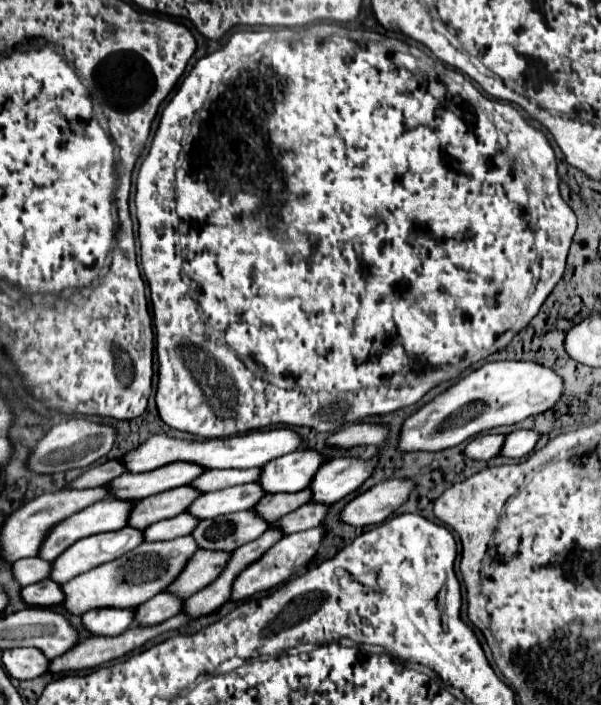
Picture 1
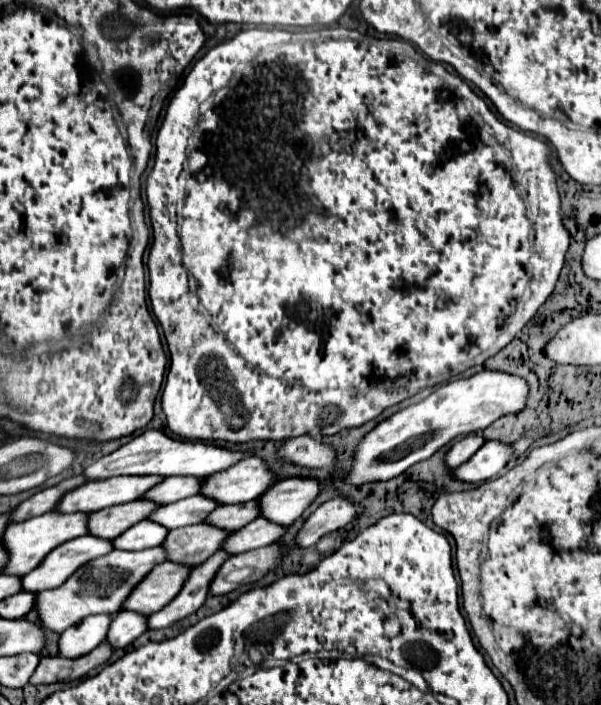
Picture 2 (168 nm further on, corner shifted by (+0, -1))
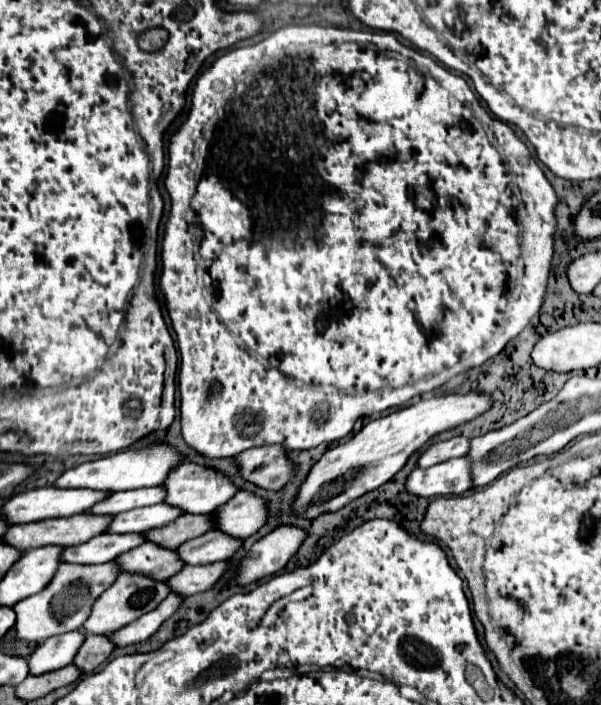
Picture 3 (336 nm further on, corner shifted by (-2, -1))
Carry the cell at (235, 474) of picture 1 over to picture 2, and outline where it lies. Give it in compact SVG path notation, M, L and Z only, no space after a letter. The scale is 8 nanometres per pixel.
M171 476L165 478L161 484L157 484L155 488L151 488L151 492L147 492L143 498L149 498L157 504L171 504L189 496L199 494L199 488L203 486L205 478L195 480L195 476Z

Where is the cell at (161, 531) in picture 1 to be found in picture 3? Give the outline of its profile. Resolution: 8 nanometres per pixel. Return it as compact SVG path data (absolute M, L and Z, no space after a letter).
M101 534L101 536L93 536L93 540L87 540L85 544L63 548L61 562L65 564L105 564L143 542L145 538L141 534L123 534L123 536L121 534Z

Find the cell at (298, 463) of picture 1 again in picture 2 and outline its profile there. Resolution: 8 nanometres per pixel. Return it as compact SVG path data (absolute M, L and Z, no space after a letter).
M251 456L229 470L207 476L201 494L215 498L221 504L243 504L257 500L277 480L279 478L271 472L263 458Z

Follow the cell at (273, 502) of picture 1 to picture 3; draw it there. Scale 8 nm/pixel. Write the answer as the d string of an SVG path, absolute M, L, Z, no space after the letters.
M187 514L187 516L179 516L177 520L173 520L173 524L165 524L161 528L151 528L149 532L143 532L147 542L153 544L161 544L165 548L177 548L179 544L183 544L185 540L197 538L205 532L209 532L213 528L211 516L195 516L195 514Z

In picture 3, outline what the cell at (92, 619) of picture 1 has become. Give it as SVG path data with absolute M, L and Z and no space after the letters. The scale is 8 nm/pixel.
M81 630L67 632L67 634L53 636L53 638L45 640L27 658L29 660L29 674L39 676L41 672L57 670L57 668L63 668L63 666L71 664L79 646L83 644L83 640L85 640L85 634Z

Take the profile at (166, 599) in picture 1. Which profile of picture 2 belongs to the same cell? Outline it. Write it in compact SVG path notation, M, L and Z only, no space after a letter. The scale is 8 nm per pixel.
M123 610L113 616L113 622L111 622L111 628L107 634L107 642L113 648L125 648L133 640L137 640L141 634L145 634L147 630L149 630L147 616L143 616L139 612Z

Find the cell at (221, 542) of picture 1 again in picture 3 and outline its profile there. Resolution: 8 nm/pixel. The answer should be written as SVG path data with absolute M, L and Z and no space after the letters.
M151 542L141 544L129 552L123 552L121 556L117 556L117 564L121 564L121 574L141 574L141 576L149 576L153 580L165 580L185 566L173 550L159 548L157 544L151 544Z

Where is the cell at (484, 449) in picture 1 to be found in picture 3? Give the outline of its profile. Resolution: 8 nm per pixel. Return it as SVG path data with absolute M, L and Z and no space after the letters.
M455 436L455 438L451 438L451 440L441 440L441 442L431 444L431 446L419 456L417 466L419 466L419 468L429 468L429 466L435 466L435 464L439 464L439 462L465 456L467 450L469 450L469 438L465 438L465 436Z

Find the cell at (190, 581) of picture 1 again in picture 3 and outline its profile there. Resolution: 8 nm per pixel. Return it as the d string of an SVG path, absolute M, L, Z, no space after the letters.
M129 574L119 576L113 582L113 588L107 588L99 596L97 604L93 604L93 612L89 614L89 620L85 620L83 628L87 634L111 634L111 632L131 624L145 612L155 610L155 606L159 606L159 602L163 598L167 598L167 594L169 594L169 588L165 586L165 582L157 582L147 576L139 576L139 574L137 576L129 576Z

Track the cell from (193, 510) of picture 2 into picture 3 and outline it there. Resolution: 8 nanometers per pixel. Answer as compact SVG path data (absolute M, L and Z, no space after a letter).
M155 504L155 506L145 506L145 508L133 508L129 512L115 514L109 528L105 530L107 534L131 534L131 532L145 532L151 528L165 526L179 518L181 512L173 506L167 504Z

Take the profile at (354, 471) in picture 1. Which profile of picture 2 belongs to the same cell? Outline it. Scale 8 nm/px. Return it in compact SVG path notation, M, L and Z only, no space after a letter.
M295 476L275 482L261 496L261 516L277 524L293 524L321 494L323 482L307 476Z

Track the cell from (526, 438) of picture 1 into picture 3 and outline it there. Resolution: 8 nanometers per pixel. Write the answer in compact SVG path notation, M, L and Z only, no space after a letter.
M453 458L447 460L445 464L435 464L433 468L421 470L415 468L407 480L405 480L405 490L413 496L459 496L467 494L471 488L471 470L469 470L469 460L463 458Z

